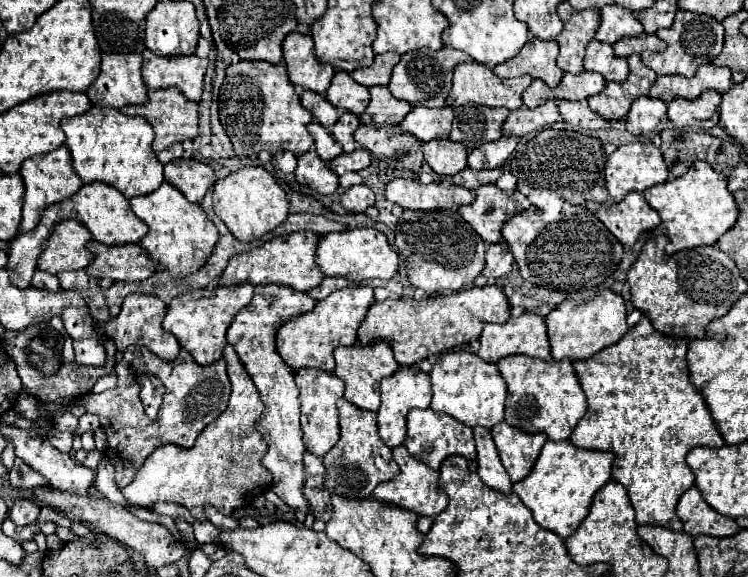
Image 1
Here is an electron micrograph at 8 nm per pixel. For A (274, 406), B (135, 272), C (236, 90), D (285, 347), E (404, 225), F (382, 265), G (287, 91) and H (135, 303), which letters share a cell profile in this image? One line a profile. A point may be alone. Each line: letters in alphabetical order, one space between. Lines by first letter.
A
B
C G
D
E
F
H

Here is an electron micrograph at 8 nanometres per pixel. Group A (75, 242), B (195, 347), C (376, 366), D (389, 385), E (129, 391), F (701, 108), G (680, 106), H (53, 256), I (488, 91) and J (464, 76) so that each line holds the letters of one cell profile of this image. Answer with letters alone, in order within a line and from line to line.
A H
B
C
D
E
F G
I J

